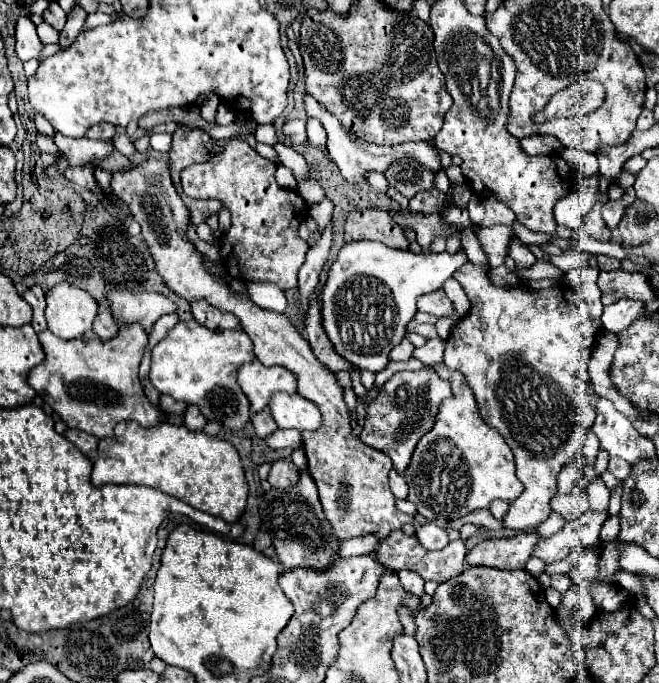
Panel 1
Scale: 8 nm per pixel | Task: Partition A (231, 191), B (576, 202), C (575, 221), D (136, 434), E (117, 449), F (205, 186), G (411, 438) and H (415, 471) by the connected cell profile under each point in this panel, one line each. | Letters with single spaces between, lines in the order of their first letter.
A F
B C
D E
G
H

